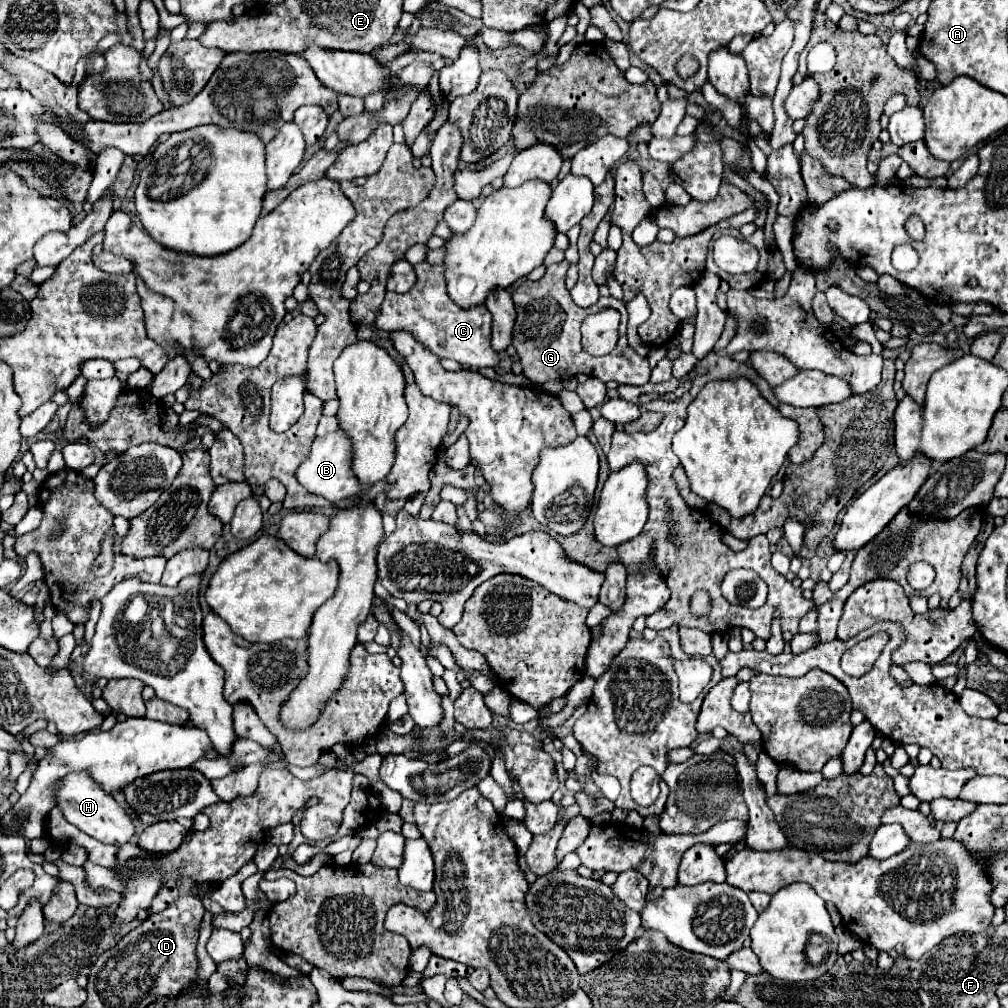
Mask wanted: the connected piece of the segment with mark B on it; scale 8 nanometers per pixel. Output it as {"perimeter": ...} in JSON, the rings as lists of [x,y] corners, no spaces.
{"perimeter":[[[336,429],[334,433],[328,433],[326,437],[318,437],[312,445],[310,457],[296,471],[300,485],[304,485],[314,495],[326,497],[332,503],[344,497],[362,493],[362,485],[360,481],[356,481],[356,475],[352,473],[352,445],[350,443],[352,443],[350,437],[344,435],[342,429]]]}

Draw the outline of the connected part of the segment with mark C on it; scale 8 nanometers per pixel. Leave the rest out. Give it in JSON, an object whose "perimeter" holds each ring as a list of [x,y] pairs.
{"perimeter":[[[428,261],[416,265],[418,281],[408,293],[386,291],[384,303],[376,313],[376,327],[384,331],[408,331],[416,341],[424,343],[428,351],[440,359],[454,359],[468,367],[496,367],[500,357],[490,347],[492,337],[492,315],[486,305],[476,305],[476,309],[460,309],[446,291],[444,285],[444,265],[430,265]]]}

